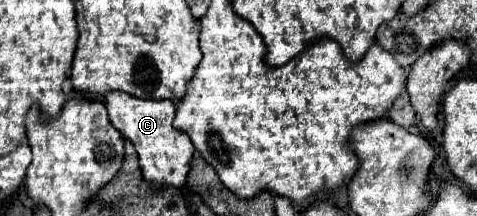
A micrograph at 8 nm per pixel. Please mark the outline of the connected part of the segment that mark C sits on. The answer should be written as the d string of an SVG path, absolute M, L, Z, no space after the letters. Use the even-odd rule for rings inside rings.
M112 91L106 95L106 109L110 123L122 133L122 137L132 141L140 159L140 169L144 179L152 183L156 189L162 187L182 189L186 185L186 177L190 171L194 145L186 133L172 127L176 105L172 105L172 101L138 99L122 91Z

